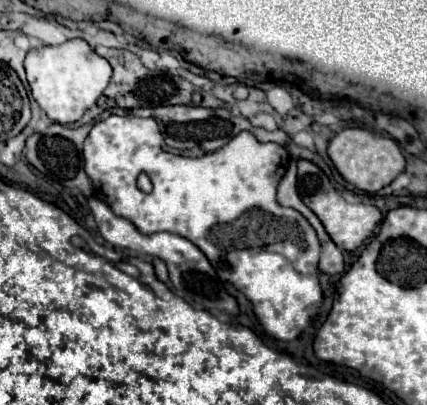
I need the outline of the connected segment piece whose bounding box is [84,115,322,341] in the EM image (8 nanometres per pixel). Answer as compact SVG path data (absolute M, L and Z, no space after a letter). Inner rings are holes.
M110 115L108 119L104 121L98 121L94 123L92 131L88 133L86 141L84 141L84 171L86 175L90 177L92 185L94 185L94 195L104 201L114 213L120 213L120 217L132 221L136 225L136 229L140 229L140 233L158 233L158 231L168 231L168 233L176 233L180 237L186 237L188 241L192 241L206 257L208 261L212 263L212 267L216 269L216 275L222 279L222 281L228 281L232 283L240 293L246 295L246 299L254 305L254 315L256 319L262 323L264 331L268 335L272 335L274 339L280 339L280 341L292 341L294 337L298 337L302 333L302 329L306 329L312 321L312 317L318 315L320 311L320 305L322 305L322 289L320 289L320 283L318 283L318 257L320 257L320 241L316 237L316 231L312 229L312 225L294 209L290 207L282 207L278 205L276 201L276 187L280 183L280 179L284 177L286 173L286 163L290 161L290 155L288 151L278 145L278 143L260 143L250 131L242 131L238 133L228 145L224 145L222 149L214 151L214 153L206 153L202 157L183 157L181 155L172 155L172 153L166 153L162 149L162 135L160 135L160 129L158 129L158 123L156 119L148 117L148 119L140 119L140 117L132 117L132 115ZM146 171L148 177L152 179L152 193L142 193L138 187L136 187L136 177Z

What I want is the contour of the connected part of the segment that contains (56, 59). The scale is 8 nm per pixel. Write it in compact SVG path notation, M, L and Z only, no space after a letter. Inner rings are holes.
M70 39L62 45L32 49L24 59L24 67L32 97L54 123L62 125L82 119L84 111L98 101L112 77L110 63L100 57L84 39Z

